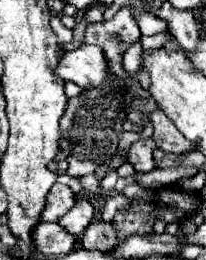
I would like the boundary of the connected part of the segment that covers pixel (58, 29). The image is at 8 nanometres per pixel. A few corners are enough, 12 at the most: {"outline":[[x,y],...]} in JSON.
{"outline":[[58,16],[52,18],[52,30],[60,42],[74,40],[72,30],[60,22]]}

